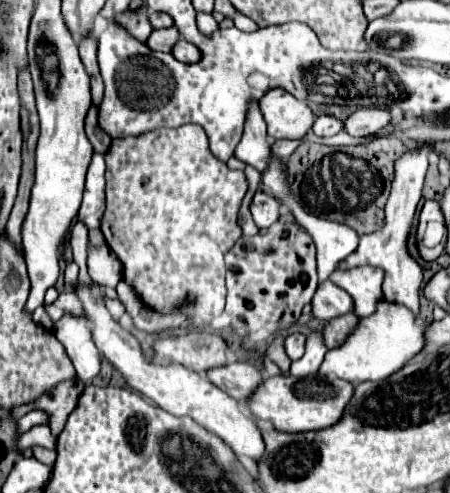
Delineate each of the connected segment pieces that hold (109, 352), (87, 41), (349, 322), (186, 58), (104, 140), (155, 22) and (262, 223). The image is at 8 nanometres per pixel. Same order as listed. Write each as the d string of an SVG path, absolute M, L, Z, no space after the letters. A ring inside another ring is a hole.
M76 288L76 294L82 300L82 306L86 310L88 320L92 322L92 340L96 348L114 364L114 368L128 380L128 384L142 392L146 398L154 400L162 410L176 414L176 416L190 416L194 422L204 426L208 432L214 432L220 436L236 454L244 454L252 460L258 460L264 454L264 440L260 434L260 428L254 418L246 416L234 398L230 398L226 392L216 388L212 382L208 382L202 374L188 370L180 364L152 364L146 362L142 356L142 350L138 346L138 340L122 330L122 326L108 314L104 308L102 296L104 292L94 288Z
M86 36L80 40L80 58L84 62L84 68L90 76L90 86L92 86L92 104L100 106L102 96L104 96L104 86L102 86L102 78L100 78L100 70L98 70L98 62L96 62L96 38L94 36Z
M352 312L350 314L342 314L342 316L326 322L324 328L322 328L322 336L324 336L326 348L340 346L356 324L358 324L358 318Z
M180 38L180 40L176 42L174 50L172 50L172 56L174 56L176 60L180 60L180 62L194 64L194 62L200 60L200 50L198 50L194 44L190 44L190 42L186 42L184 38Z
M92 106L88 110L88 116L86 116L86 136L88 140L92 142L94 146L94 152L98 154L106 154L106 150L110 150L110 136L98 126L98 110Z
M162 12L148 14L148 20L150 20L152 28L170 28L170 26L174 26L174 20L168 14L162 14Z
M256 192L254 198L252 198L252 204L250 204L250 212L252 212L256 226L260 230L266 230L280 216L280 202L266 192Z

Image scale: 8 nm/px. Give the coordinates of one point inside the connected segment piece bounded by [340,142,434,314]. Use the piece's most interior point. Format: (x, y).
(386, 248)

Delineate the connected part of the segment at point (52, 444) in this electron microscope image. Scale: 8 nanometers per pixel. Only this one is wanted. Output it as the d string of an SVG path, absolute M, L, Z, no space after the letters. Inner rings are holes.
M46 424L34 426L26 432L26 440L20 440L20 450L30 448L30 446L42 446L48 450L56 448L56 438L50 434L50 428Z

